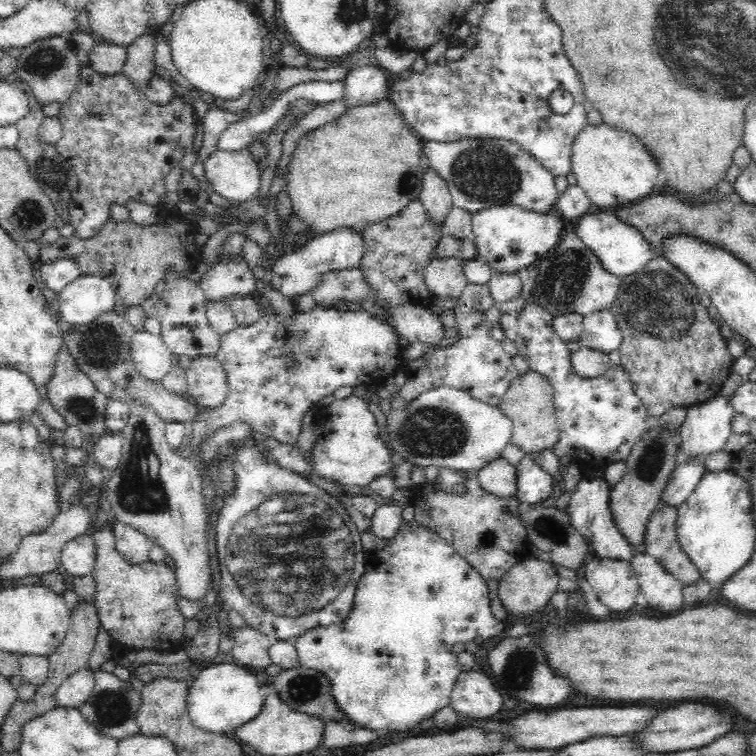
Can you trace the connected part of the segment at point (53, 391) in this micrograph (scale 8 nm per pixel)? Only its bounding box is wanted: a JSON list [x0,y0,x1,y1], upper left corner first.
[46,344,110,438]

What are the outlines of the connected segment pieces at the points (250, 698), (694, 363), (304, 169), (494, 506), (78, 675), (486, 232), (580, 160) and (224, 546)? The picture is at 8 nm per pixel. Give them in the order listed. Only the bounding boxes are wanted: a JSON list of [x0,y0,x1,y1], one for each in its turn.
[[186,663,264,733],[609,257,734,416],[285,99,424,234],[412,467,531,623],[54,669,94,708],[471,204,563,273],[571,123,660,210],[216,438,365,642]]

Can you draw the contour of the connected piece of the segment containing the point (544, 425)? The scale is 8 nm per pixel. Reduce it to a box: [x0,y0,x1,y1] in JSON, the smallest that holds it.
[498,370,559,457]

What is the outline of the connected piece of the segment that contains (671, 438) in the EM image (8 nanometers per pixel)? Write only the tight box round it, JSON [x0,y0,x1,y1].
[609,427,680,552]

